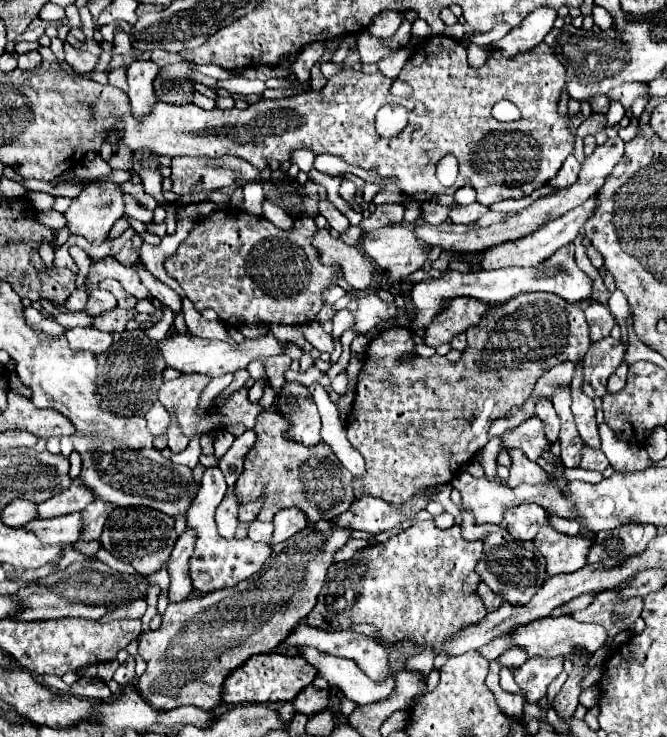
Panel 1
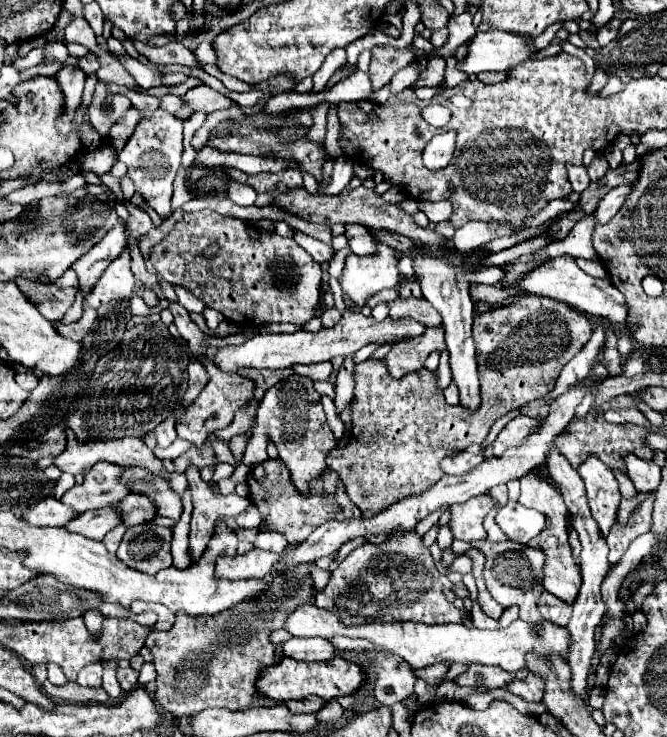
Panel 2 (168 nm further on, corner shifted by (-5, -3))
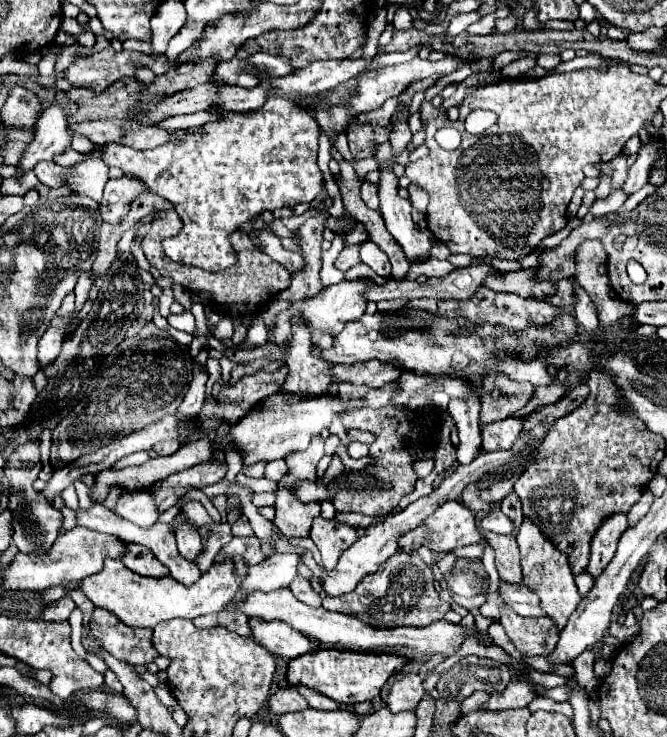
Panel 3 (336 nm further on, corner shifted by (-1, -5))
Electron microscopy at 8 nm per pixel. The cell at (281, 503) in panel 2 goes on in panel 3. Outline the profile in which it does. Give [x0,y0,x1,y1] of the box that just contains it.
[311,515,357,571]

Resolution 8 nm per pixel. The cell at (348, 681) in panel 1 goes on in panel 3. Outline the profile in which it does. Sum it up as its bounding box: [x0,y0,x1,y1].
[249,617,313,659]

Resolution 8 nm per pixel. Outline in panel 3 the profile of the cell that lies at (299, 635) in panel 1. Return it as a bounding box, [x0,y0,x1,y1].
[389,673,425,713]

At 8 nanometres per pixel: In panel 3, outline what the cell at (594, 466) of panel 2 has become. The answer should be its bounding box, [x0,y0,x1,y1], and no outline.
[587,513,627,577]

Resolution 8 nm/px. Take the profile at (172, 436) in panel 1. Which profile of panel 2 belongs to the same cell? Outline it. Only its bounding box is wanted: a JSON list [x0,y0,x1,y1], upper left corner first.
[187,465,251,563]

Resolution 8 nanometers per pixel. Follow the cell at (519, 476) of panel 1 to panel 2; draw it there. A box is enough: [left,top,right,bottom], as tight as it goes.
[519,471,581,603]

